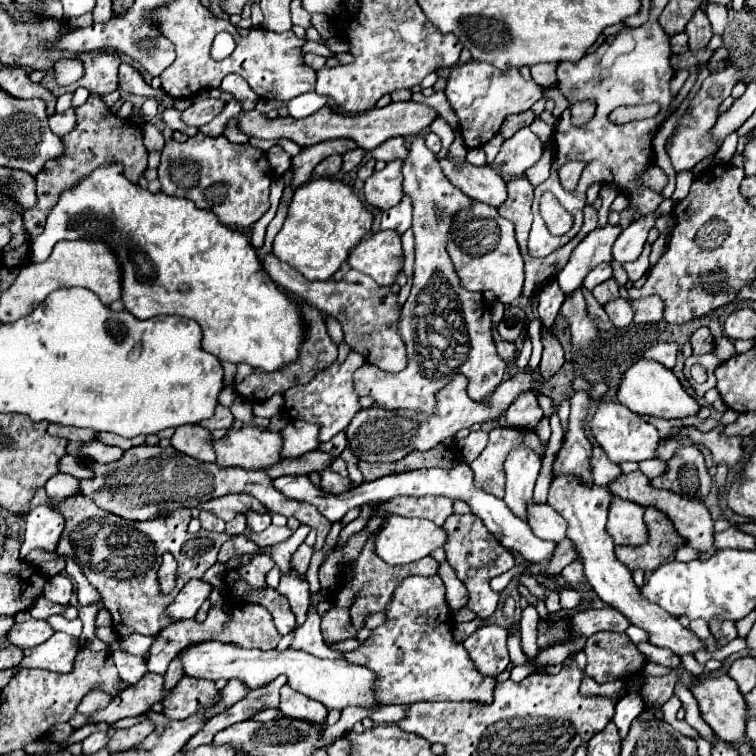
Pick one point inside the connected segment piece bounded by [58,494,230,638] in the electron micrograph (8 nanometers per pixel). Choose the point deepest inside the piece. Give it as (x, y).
(120, 558)

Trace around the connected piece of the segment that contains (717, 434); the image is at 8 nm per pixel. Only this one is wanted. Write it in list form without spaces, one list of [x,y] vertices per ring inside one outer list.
[[[724,424],[716,426],[714,430],[710,432],[700,432],[698,428],[682,428],[680,436],[686,436],[696,444],[704,444],[710,452],[712,452],[712,458],[716,464],[728,464],[730,468],[734,468],[740,460],[742,460],[742,446],[740,446],[740,436],[726,436],[722,434],[722,428]]]

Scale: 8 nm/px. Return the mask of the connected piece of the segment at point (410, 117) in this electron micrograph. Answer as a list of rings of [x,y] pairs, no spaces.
[[[230,100],[224,104],[222,112],[208,124],[204,124],[200,128],[202,134],[210,134],[210,136],[220,136],[226,128],[226,120],[232,118],[232,116],[238,116],[240,118],[240,130],[252,138],[288,138],[292,142],[296,142],[298,146],[306,148],[306,146],[312,146],[312,144],[318,144],[318,142],[324,142],[324,140],[332,140],[332,138],[350,138],[354,140],[360,148],[366,148],[366,150],[374,150],[372,156],[376,160],[384,160],[384,162],[392,162],[392,160],[404,160],[408,150],[404,146],[404,138],[400,136],[414,136],[418,132],[422,132],[426,126],[432,124],[432,120],[438,116],[432,108],[424,106],[424,104],[416,104],[412,100],[408,102],[392,102],[384,108],[372,108],[368,112],[362,112],[362,114],[336,114],[332,112],[328,106],[322,106],[318,112],[314,112],[312,116],[308,118],[302,118],[302,120],[296,120],[292,116],[286,116],[286,118],[274,118],[274,120],[268,120],[264,114],[258,114],[258,110],[252,110],[252,112],[242,112],[242,106],[238,100]]]

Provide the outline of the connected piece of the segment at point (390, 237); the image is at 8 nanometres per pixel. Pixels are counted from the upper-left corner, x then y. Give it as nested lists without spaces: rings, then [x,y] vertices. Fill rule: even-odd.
[[[394,230],[376,232],[360,240],[348,254],[348,266],[374,278],[380,286],[396,282],[396,274],[402,268],[404,252],[398,234]]]

